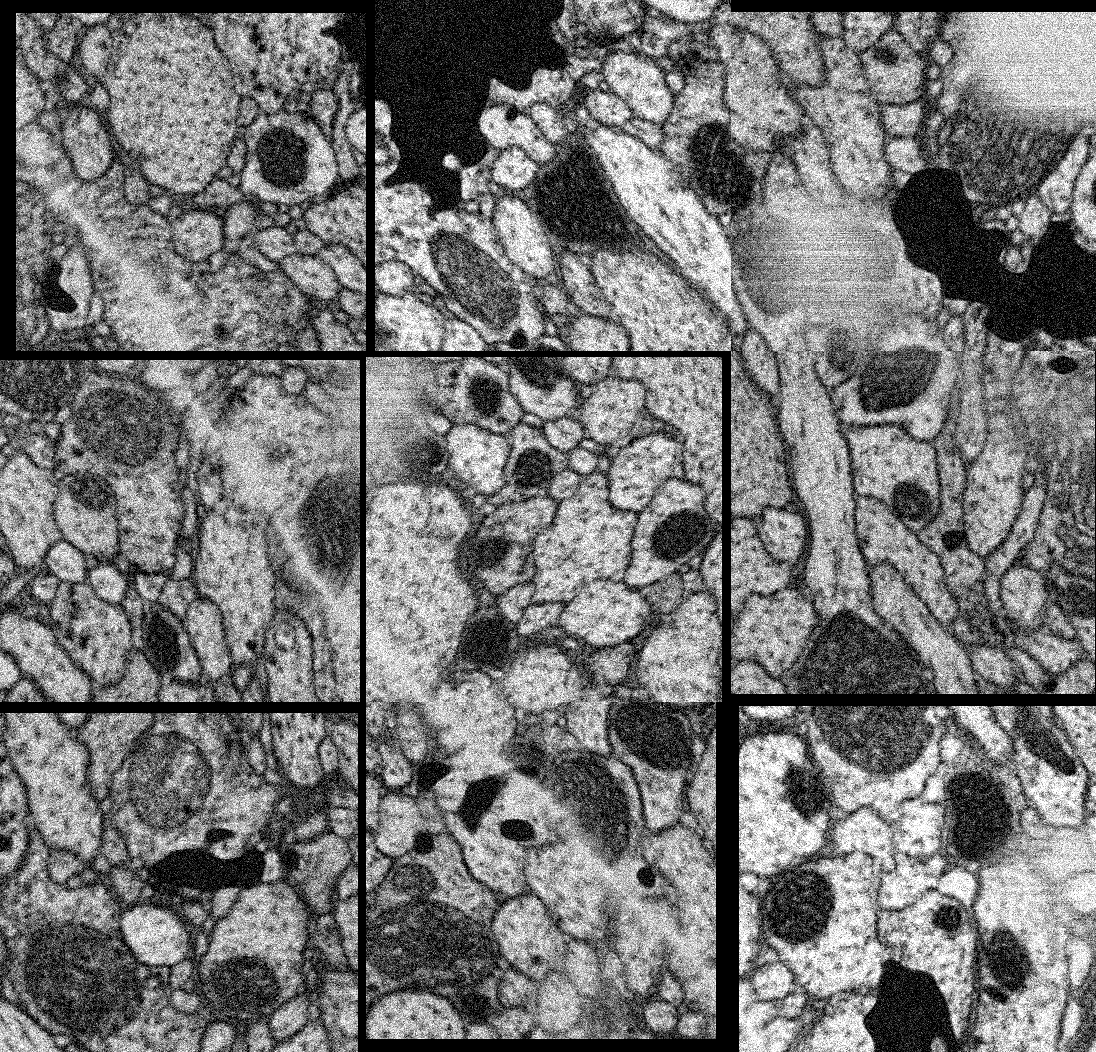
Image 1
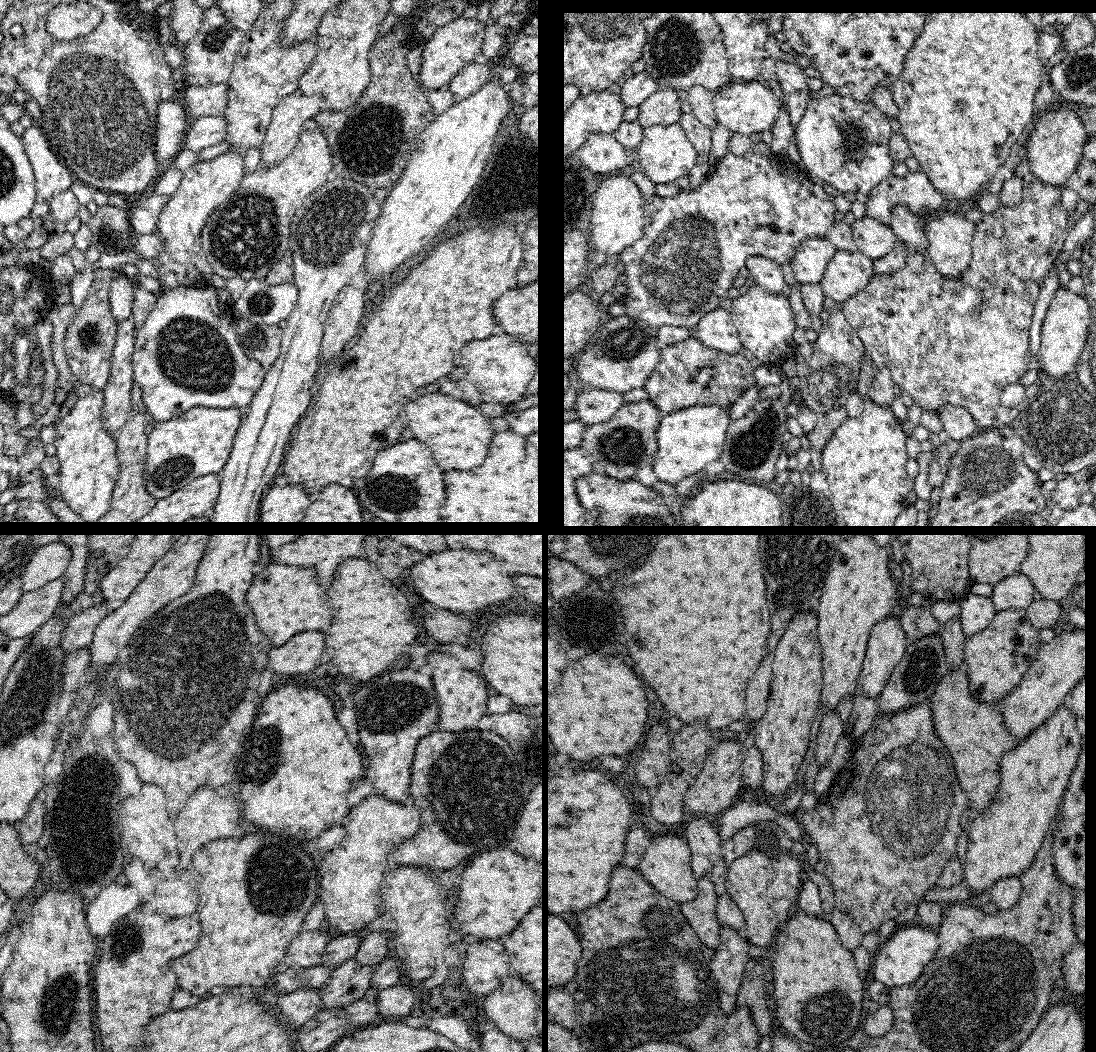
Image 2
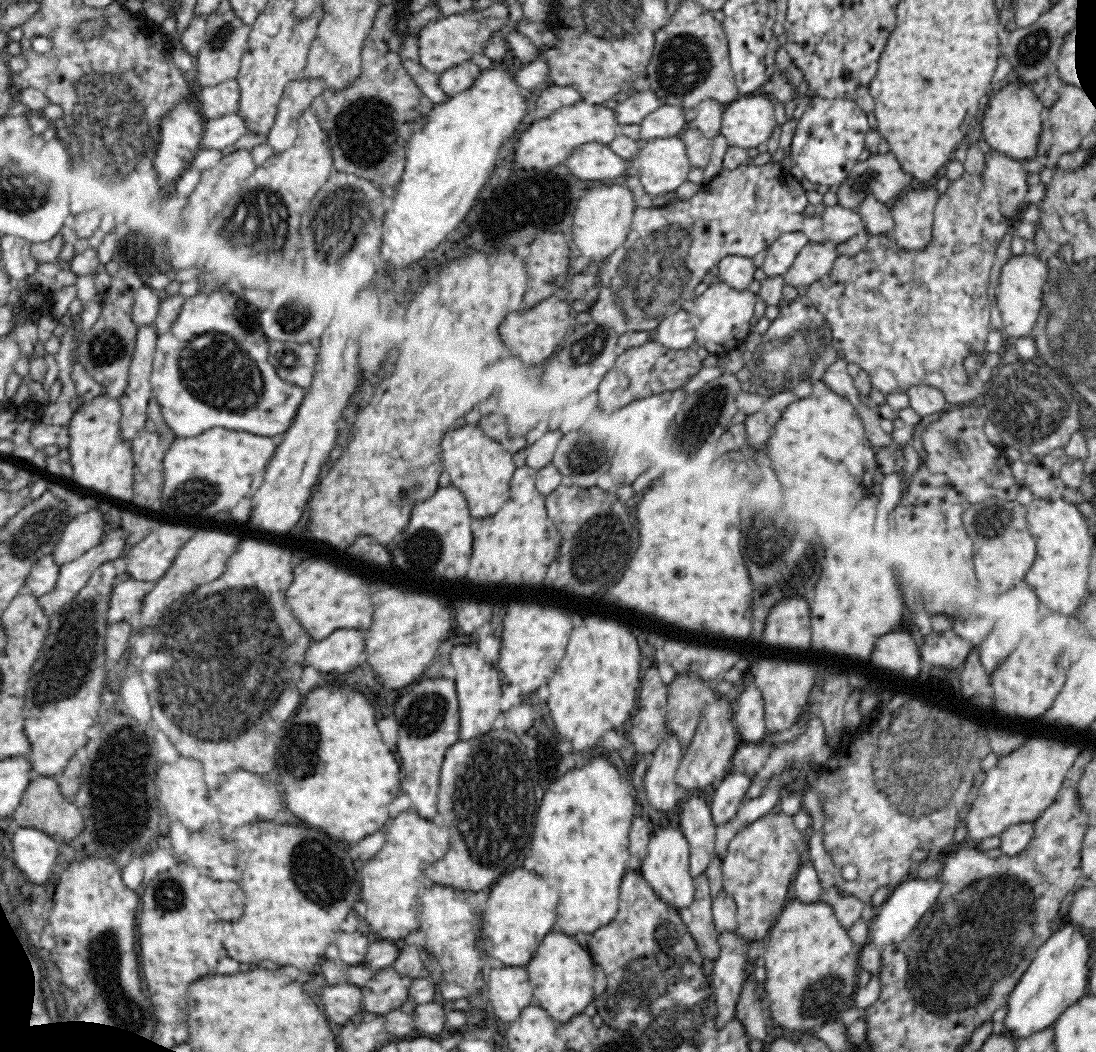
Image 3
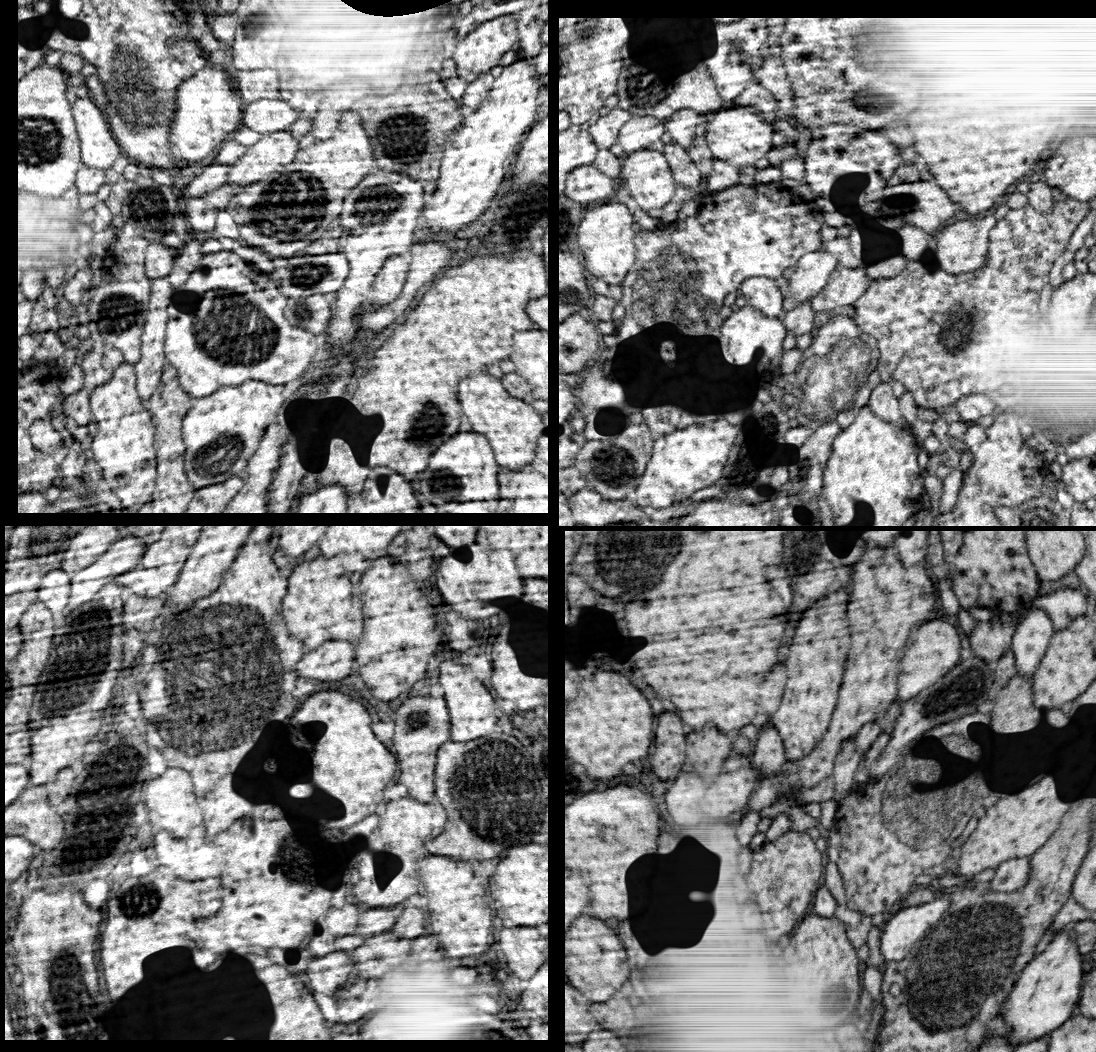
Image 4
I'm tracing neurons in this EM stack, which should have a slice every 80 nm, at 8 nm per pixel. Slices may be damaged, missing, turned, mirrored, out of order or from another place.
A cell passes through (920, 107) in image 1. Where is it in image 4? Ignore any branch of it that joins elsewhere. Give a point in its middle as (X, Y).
(264, 85)

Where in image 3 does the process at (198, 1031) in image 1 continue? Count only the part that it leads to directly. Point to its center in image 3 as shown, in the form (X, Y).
(961, 962)

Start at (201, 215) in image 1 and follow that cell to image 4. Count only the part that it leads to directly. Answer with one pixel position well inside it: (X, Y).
(962, 246)

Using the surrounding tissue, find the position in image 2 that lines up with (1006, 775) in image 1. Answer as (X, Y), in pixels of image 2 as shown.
(56, 763)

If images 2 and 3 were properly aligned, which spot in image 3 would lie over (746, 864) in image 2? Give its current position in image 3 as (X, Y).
(741, 844)

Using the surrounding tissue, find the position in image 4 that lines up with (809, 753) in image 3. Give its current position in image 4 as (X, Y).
(823, 789)

